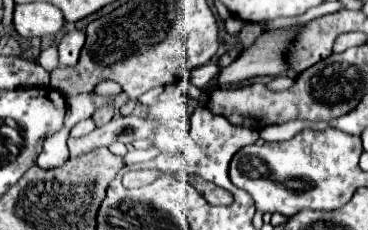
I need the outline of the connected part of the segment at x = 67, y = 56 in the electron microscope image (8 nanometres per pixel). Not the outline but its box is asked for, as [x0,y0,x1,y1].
[58,30,86,66]

